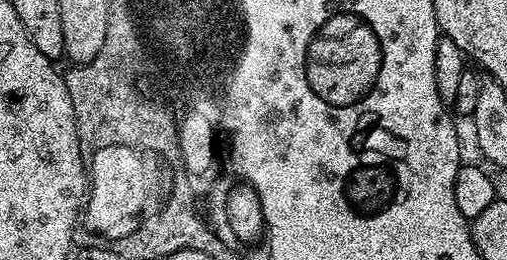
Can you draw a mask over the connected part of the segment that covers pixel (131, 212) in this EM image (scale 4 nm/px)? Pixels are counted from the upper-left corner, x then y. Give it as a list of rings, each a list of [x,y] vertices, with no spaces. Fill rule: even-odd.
[[[110,146],[106,147],[106,149],[95,152],[91,160],[89,161],[89,191],[83,208],[83,223],[85,222],[86,224],[86,226],[84,226],[86,228],[86,231],[99,238],[100,236],[103,236],[107,238],[106,240],[111,242],[119,238],[127,238],[131,234],[131,232],[135,231],[142,221],[142,212],[144,212],[144,209],[146,209],[149,204],[151,183],[157,179],[156,168],[161,165],[161,163],[162,161],[156,153],[144,152],[141,149],[133,149],[127,146]]]

